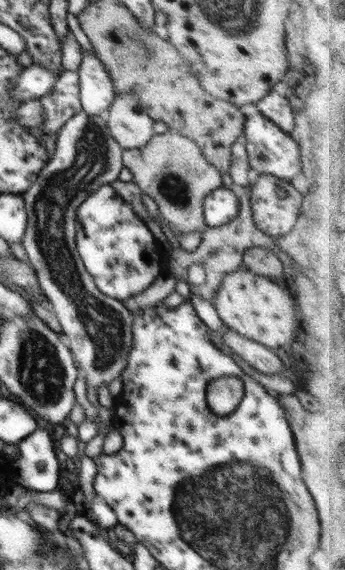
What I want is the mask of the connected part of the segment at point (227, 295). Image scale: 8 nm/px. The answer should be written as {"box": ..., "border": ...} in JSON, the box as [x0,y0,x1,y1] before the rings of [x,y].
{"box":[212,269,299,353],"border":[[[237,269],[224,276],[220,289],[215,291],[212,305],[230,329],[267,348],[285,353],[295,342],[299,325],[295,301],[290,293],[268,277]]]}

